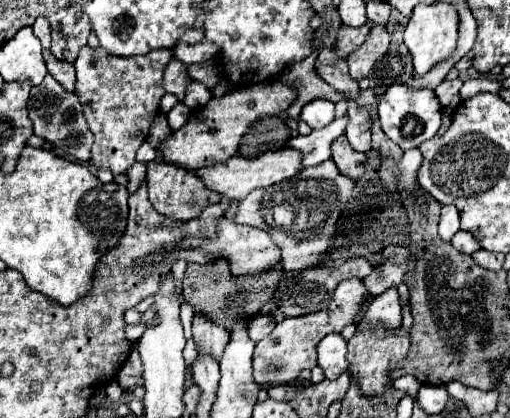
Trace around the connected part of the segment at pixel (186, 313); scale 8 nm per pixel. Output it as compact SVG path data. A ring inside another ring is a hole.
M182 302L180 307L180 318L183 324L185 338L192 337L192 320L194 311L187 302Z

